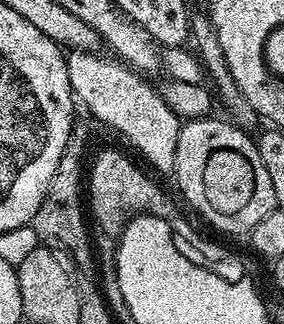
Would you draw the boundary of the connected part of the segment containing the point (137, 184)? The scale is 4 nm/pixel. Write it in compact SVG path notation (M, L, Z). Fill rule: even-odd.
M106 148L100 151L93 164L91 161L87 187L90 186L88 206L97 226L110 238L117 239L129 218L142 213L172 221L180 216L175 202L124 153Z

